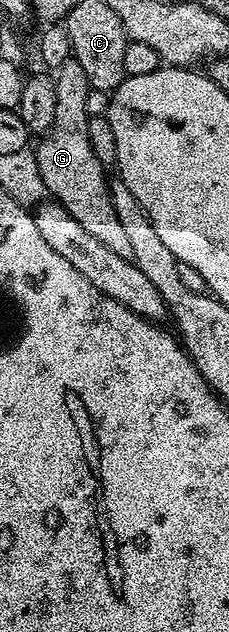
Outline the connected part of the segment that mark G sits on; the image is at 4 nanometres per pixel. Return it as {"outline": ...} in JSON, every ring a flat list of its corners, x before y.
{"outline":[[64,61,55,71,55,123,38,140,41,142,35,145,39,172,43,177,45,192,52,200,63,206,88,233,95,235,99,243,111,247,115,255,123,255,123,259,132,261,131,243,111,203,110,178,105,177,106,166,95,159,91,139,87,139,87,123,90,119,87,111,88,90,87,75,77,61]]}

